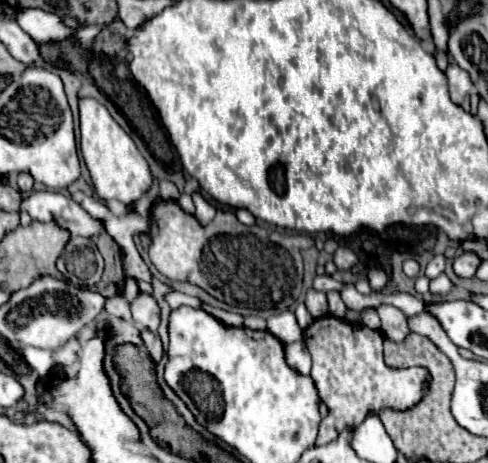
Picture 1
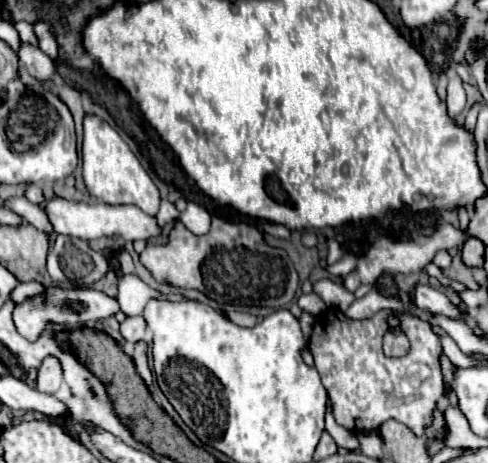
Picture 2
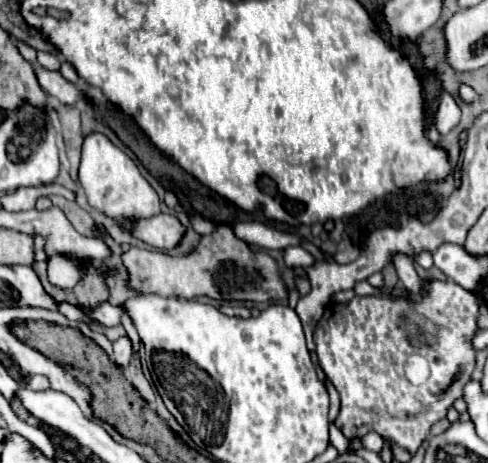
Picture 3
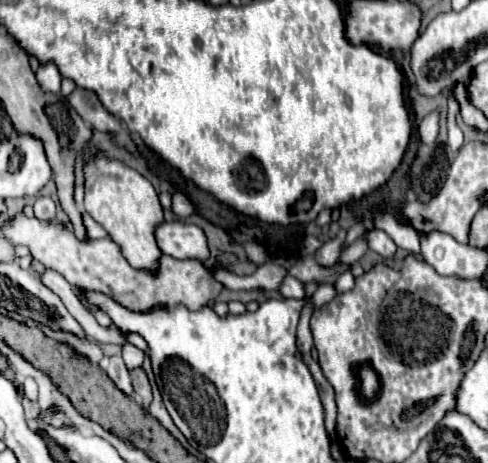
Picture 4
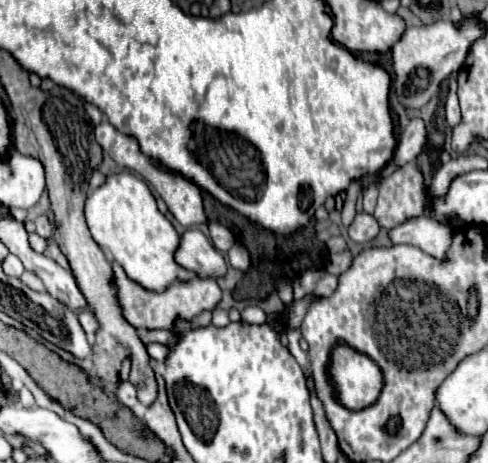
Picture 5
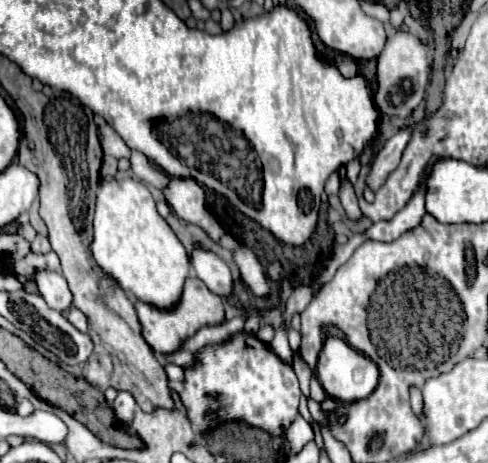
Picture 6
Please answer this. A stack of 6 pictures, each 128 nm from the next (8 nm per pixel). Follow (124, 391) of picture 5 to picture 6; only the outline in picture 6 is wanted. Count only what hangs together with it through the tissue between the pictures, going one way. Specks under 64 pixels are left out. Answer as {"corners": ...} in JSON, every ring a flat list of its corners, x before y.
{"corners":[[118,392,116,400,112,404,112,408,114,408,120,422,130,422,132,420,134,406,136,406,136,400,134,400,134,396,130,392]]}

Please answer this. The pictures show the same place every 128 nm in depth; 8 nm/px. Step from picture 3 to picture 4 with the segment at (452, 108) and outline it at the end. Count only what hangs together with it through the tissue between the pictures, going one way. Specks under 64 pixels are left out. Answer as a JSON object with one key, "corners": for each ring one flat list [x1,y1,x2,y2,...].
{"corners":[[430,112,426,118,422,118,422,122,418,124,418,132,422,144,432,144,440,132,440,112]]}

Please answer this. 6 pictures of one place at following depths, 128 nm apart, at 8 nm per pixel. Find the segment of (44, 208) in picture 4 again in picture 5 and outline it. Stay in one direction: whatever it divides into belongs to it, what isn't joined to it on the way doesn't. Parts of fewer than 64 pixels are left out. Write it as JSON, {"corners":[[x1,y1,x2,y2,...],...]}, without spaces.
{"corners":[[38,216,36,218,36,234,40,234,42,238,50,238,52,234,52,222,48,220,48,216]]}

